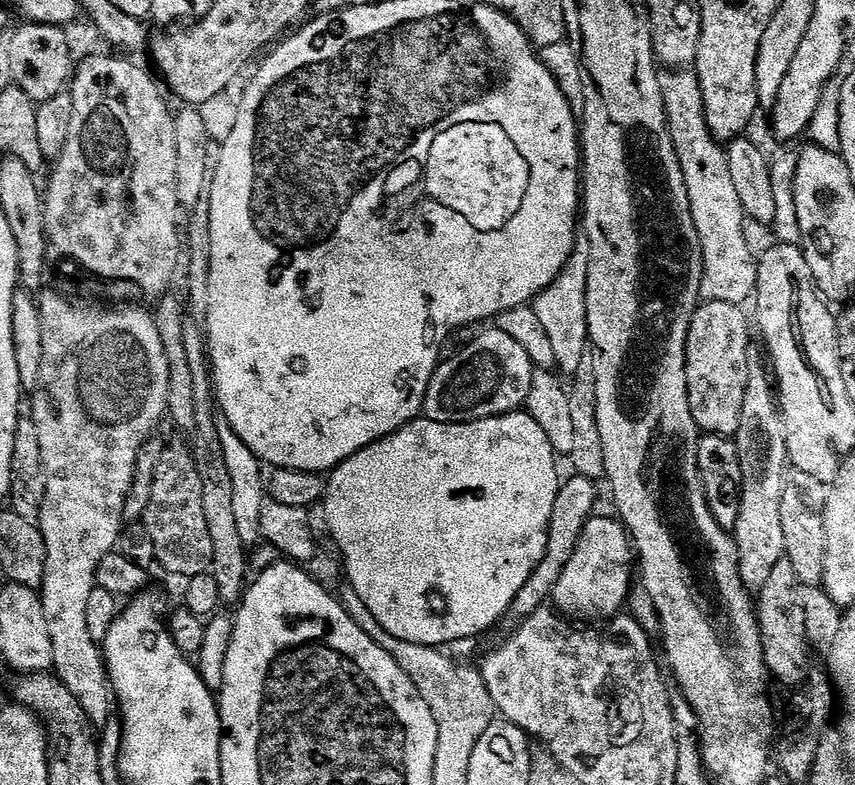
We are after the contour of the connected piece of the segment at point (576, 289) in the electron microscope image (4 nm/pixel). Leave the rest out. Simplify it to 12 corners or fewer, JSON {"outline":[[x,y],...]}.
{"outline":[[573,251],[534,301],[556,368],[589,351],[588,254]]}

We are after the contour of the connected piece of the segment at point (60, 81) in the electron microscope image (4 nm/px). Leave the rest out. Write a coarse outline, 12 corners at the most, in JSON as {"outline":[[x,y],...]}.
{"outline":[[25,23],[6,56],[11,81],[35,104],[69,83],[61,27]]}

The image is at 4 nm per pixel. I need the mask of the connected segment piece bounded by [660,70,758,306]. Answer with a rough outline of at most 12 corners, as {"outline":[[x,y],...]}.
{"outline":[[700,79],[660,81],[704,259],[700,298],[756,290],[742,202]]}

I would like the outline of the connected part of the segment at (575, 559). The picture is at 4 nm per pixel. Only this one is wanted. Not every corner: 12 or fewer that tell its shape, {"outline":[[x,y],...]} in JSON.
{"outline":[[593,515],[551,603],[576,622],[625,607],[628,529]]}

